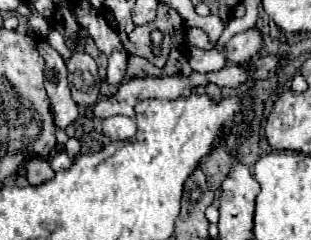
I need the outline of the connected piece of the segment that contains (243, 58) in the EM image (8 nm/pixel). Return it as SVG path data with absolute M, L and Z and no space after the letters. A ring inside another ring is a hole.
M256 27L244 31L244 33L238 33L234 35L228 45L226 45L226 59L234 61L234 63L248 63L256 53L260 53L264 41L262 41L262 35Z

